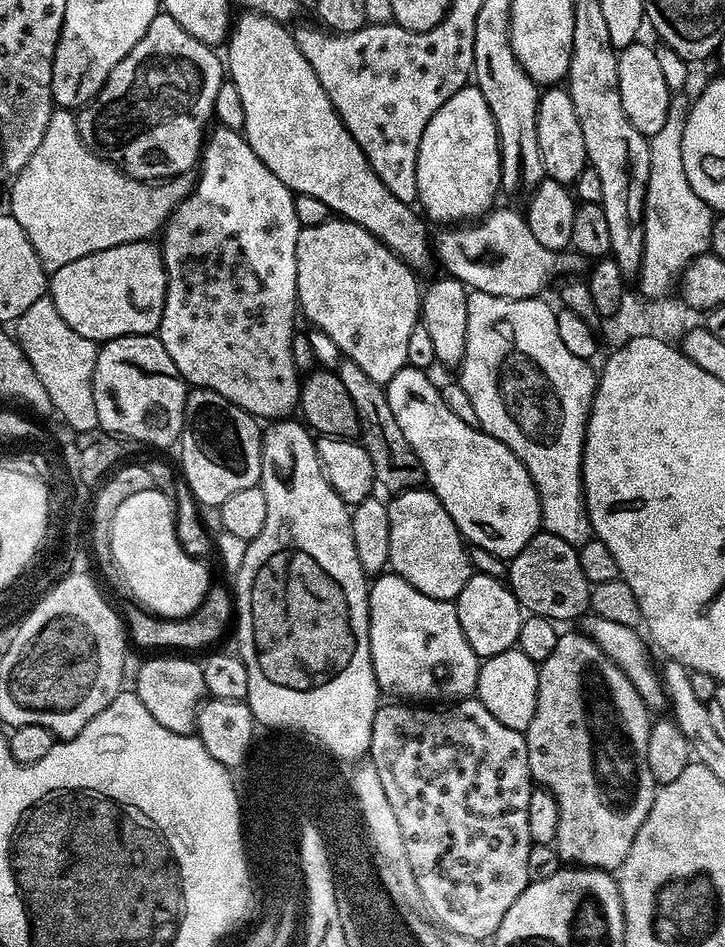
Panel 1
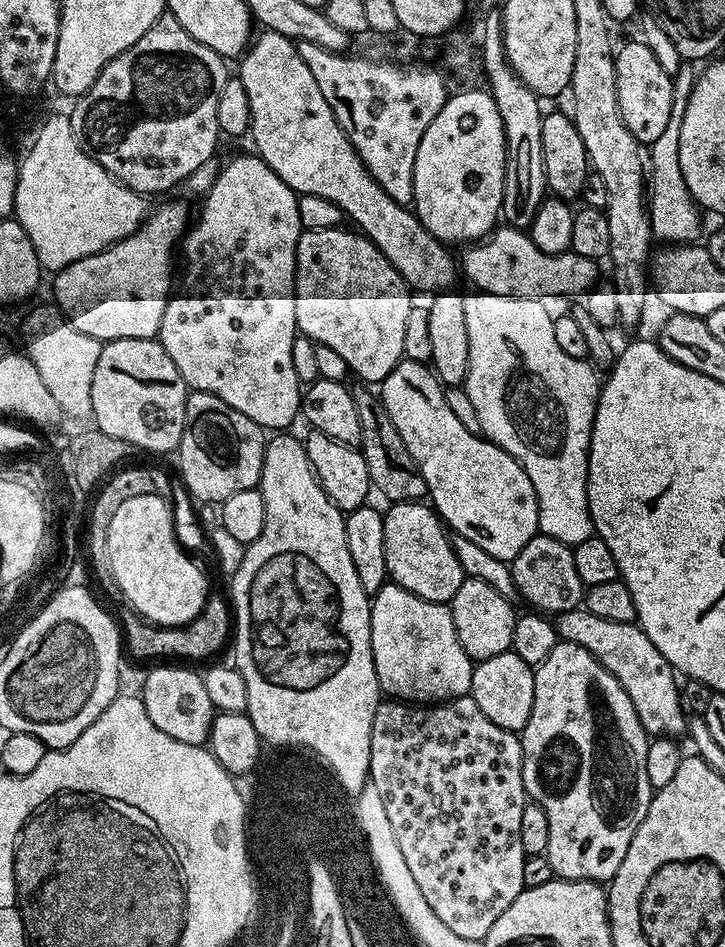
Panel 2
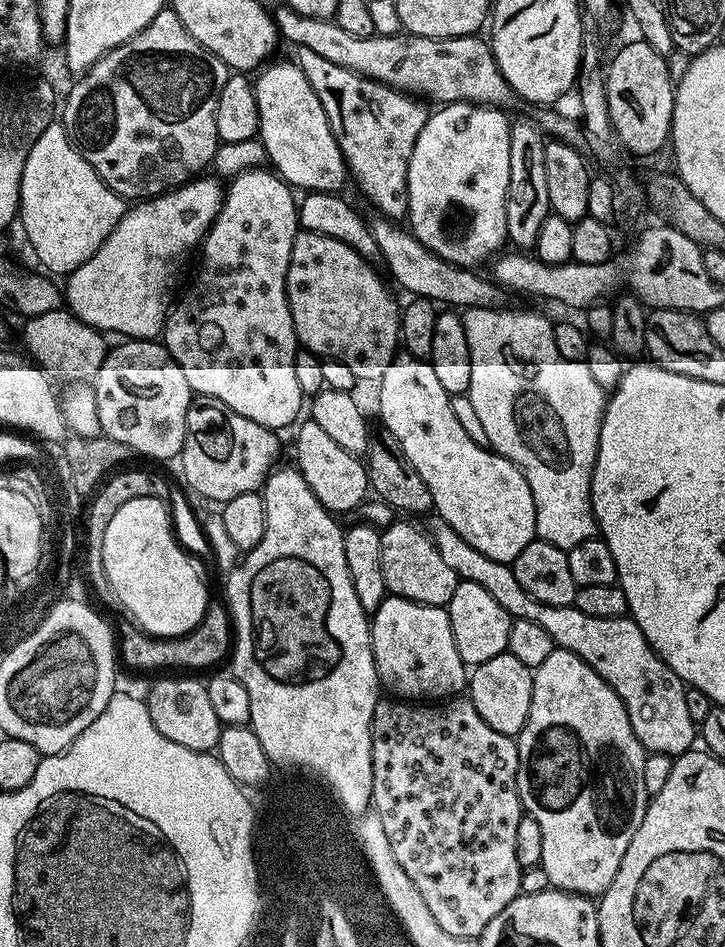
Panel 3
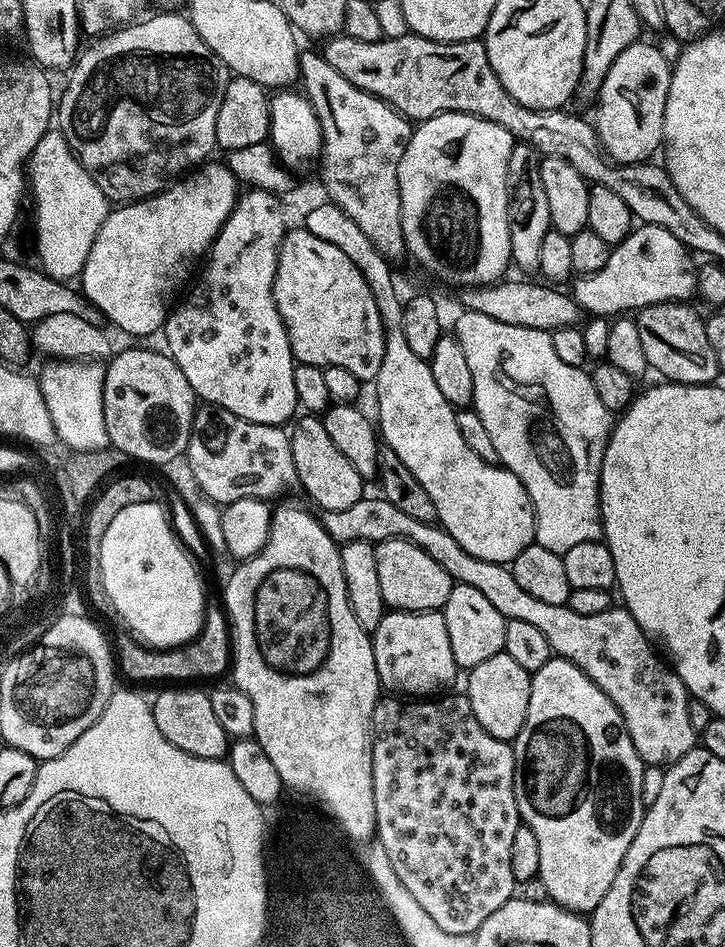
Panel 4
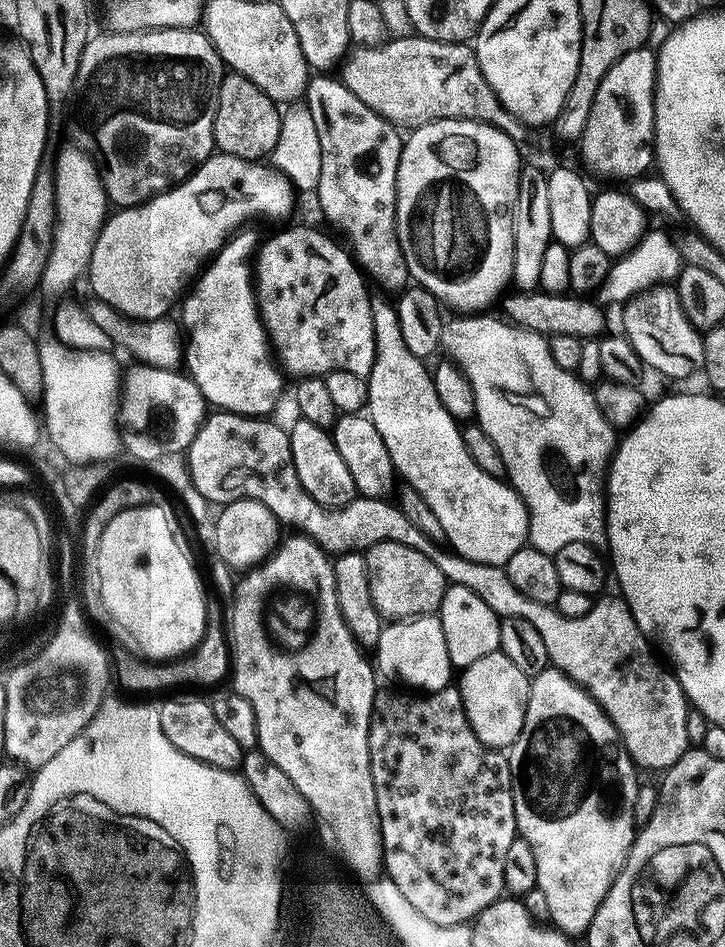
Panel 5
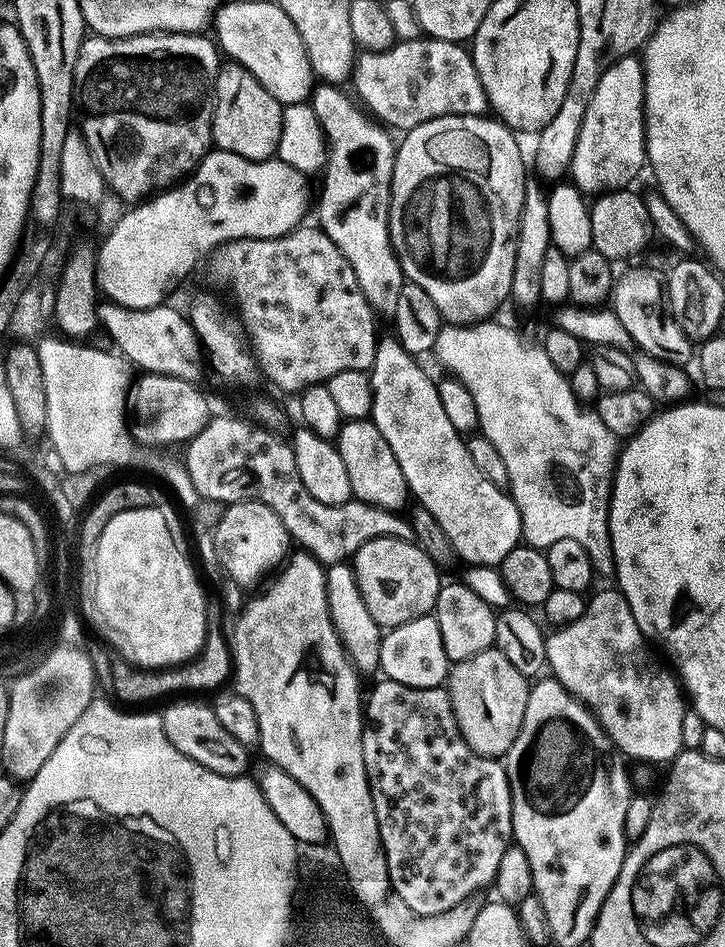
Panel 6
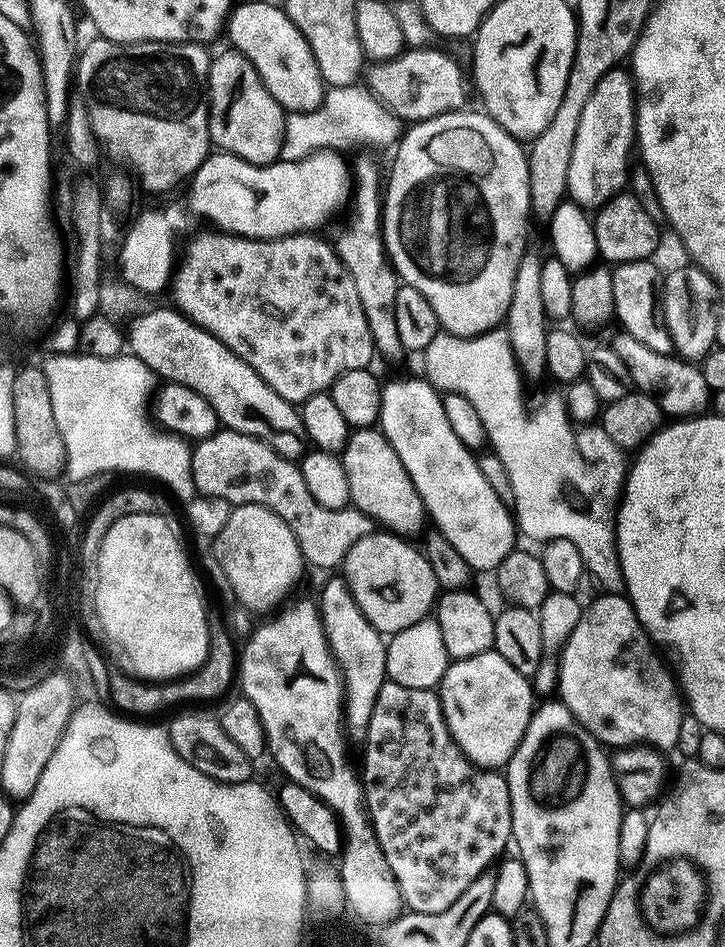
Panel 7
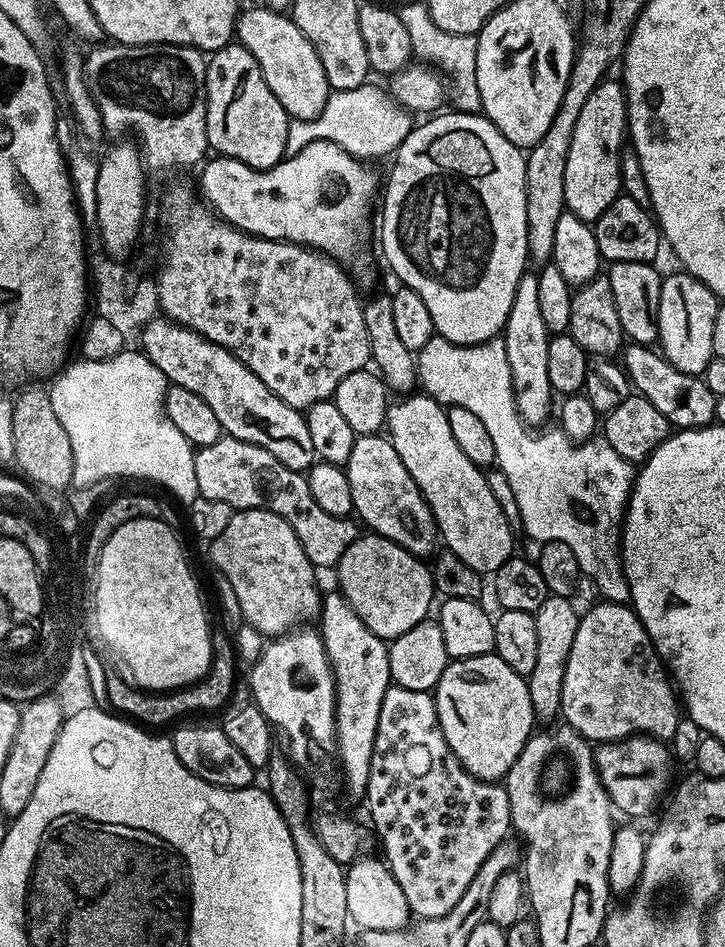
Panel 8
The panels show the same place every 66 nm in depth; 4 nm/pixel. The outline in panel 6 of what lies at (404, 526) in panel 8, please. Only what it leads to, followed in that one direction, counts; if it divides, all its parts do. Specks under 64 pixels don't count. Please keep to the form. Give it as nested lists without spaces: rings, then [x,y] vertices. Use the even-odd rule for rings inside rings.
[[[371,419],[344,420],[334,443],[342,454],[342,462],[346,462],[346,474],[350,474],[350,490],[355,499],[391,512],[400,512],[403,504],[409,503],[410,493],[402,466],[398,466],[398,458],[394,458],[390,442],[382,438],[382,430],[378,430]]]

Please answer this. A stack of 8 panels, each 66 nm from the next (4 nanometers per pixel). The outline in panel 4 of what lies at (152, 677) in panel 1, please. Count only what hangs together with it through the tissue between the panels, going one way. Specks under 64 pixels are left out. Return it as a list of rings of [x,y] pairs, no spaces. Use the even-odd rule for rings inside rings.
[[[168,686],[165,692],[160,692],[151,701],[154,722],[158,722],[158,730],[162,730],[162,738],[178,750],[182,750],[191,756],[206,758],[213,762],[220,762],[228,755],[230,747],[230,737],[226,730],[222,730],[222,725],[218,722],[218,717],[214,714],[214,709],[210,707],[210,698],[205,689],[200,686]]]

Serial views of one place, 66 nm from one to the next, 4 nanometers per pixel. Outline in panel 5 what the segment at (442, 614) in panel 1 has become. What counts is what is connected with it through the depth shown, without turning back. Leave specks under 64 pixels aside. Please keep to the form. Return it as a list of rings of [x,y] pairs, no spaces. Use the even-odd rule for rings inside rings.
[[[436,614],[385,623],[374,649],[374,664],[381,677],[401,680],[409,684],[404,686],[424,694],[447,688],[454,680],[450,654],[446,654],[446,638],[442,635],[442,622]]]

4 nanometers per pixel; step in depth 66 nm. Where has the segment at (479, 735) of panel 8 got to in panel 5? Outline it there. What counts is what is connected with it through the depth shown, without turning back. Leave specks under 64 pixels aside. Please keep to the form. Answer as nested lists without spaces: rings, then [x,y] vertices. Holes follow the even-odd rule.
[[[501,651],[486,654],[486,658],[478,658],[478,662],[470,662],[470,666],[459,673],[458,687],[464,713],[483,744],[489,748],[511,749],[526,718],[529,683],[528,675],[518,670],[518,666]]]

